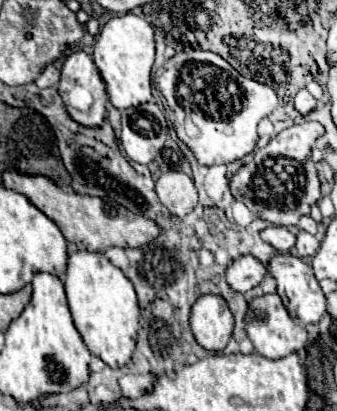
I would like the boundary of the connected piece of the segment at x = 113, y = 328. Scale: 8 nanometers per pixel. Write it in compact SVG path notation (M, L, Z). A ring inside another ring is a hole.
M78 249L68 255L64 287L74 325L90 353L100 357L110 367L126 365L136 347L136 331L140 317L136 291L130 279L122 273L122 269L112 265L104 257L104 253Z

